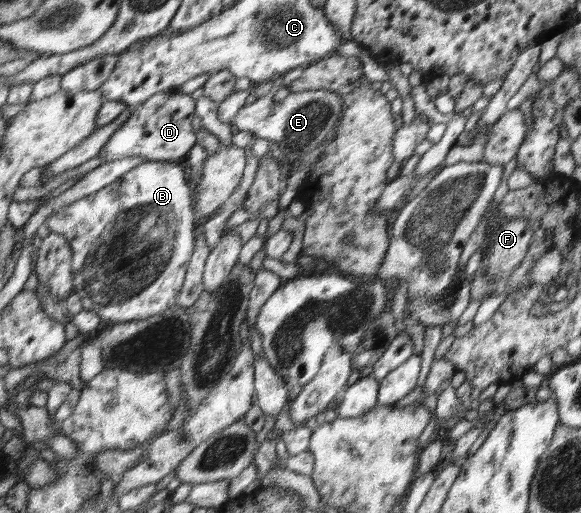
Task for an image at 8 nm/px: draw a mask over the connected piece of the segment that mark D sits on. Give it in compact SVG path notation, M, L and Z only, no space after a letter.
M178 87L160 91L136 105L129 120L115 131L111 139L99 151L103 161L141 156L147 161L182 163L188 151L197 143L192 123L196 101L190 95L178 92Z

